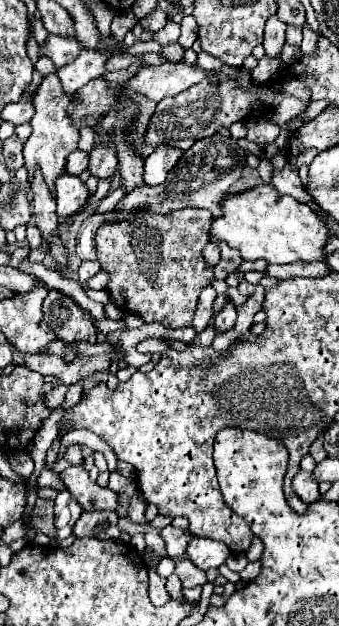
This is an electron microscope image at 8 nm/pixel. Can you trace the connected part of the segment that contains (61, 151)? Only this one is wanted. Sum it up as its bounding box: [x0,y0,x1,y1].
[24,74,78,196]

